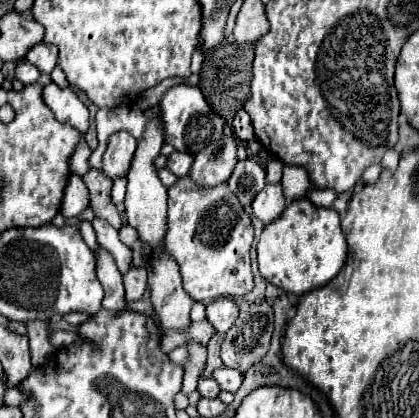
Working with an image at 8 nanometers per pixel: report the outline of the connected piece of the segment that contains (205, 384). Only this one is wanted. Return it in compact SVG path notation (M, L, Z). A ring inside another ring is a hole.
M201 378L199 392L205 398L217 398L219 396L219 386L217 386L217 382L213 378Z

